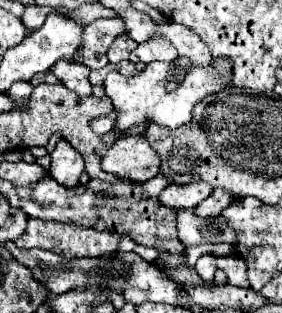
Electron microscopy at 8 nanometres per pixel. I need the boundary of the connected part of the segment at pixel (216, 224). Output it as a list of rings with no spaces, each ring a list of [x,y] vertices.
[[[176,210],[176,230],[184,246],[234,242],[234,232],[228,228],[224,218],[200,220],[192,214],[192,210]]]

